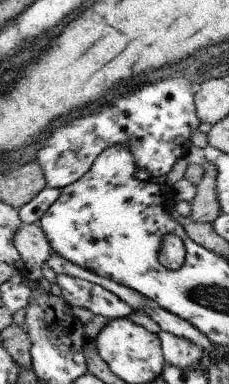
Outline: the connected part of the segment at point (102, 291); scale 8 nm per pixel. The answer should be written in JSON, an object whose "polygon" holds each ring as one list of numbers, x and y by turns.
{"polygon":[[58,274,56,278,63,298,71,307,81,306,81,308,91,310,93,314,101,314,111,320,127,318,133,312,129,304,125,304,119,296,115,296,113,292,97,283,64,274]]}

